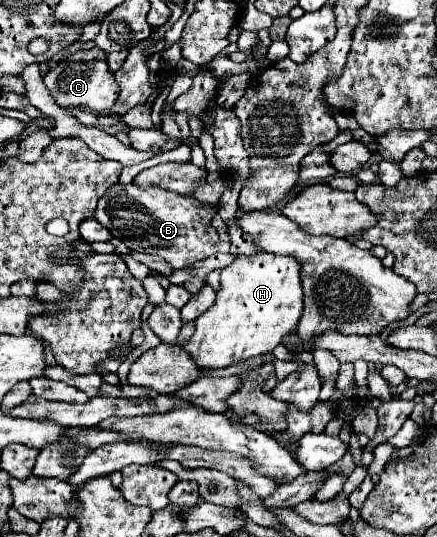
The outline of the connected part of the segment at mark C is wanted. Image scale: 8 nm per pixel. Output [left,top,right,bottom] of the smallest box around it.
[44,48,118,112]

